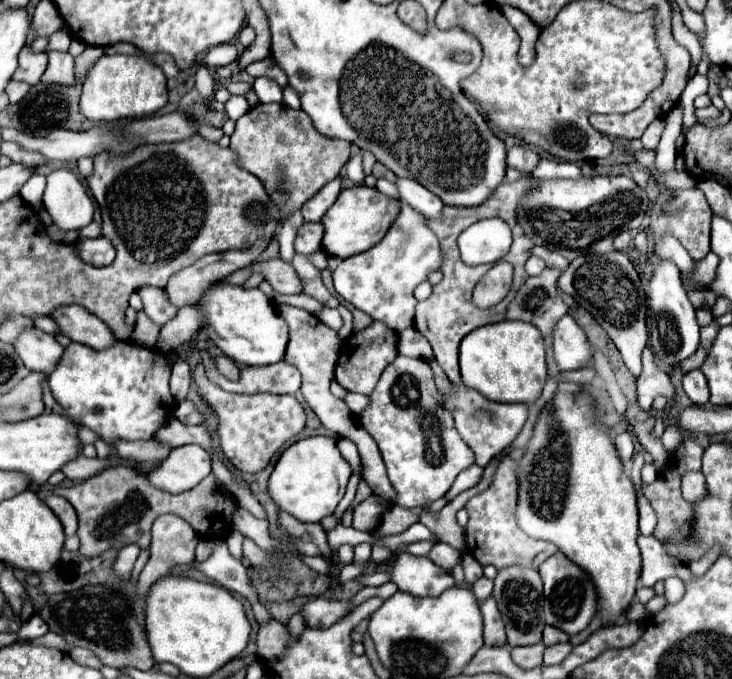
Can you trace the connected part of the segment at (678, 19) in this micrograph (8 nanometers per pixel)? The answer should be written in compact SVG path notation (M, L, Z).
M674 1L671 3L671 9L673 36L679 44L689 50L692 57L692 64L697 66L703 54L698 38L683 23L681 11Z

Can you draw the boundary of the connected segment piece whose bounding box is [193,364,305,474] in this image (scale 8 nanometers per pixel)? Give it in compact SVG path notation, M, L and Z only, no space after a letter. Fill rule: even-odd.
M203 364L195 366L193 380L197 384L199 394L209 404L209 408L215 412L219 424L217 424L217 436L221 442L221 450L225 458L239 468L239 472L259 472L263 470L273 454L293 436L297 436L305 426L305 410L297 402L295 396L277 396L277 394L233 394L225 392L219 386L211 384L205 376Z

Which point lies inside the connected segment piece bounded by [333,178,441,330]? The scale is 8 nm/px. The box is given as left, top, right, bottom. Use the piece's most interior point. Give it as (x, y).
(380, 282)

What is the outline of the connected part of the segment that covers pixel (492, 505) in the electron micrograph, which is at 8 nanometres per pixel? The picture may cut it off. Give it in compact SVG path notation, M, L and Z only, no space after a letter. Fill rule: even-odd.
M503 458L497 466L497 472L493 476L491 486L473 496L465 508L469 512L469 524L465 528L465 540L467 540L467 552L471 552L483 566L493 564L495 568L507 568L513 564L537 568L543 560L547 560L551 554L557 552L557 548L551 542L541 542L531 536L527 536L513 518L513 506L517 504L517 462L511 458Z

